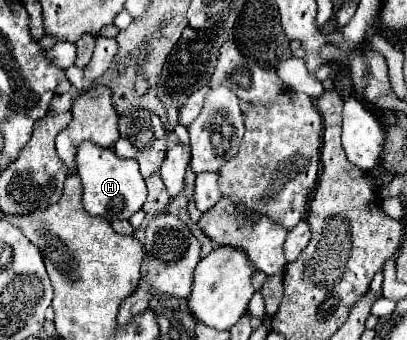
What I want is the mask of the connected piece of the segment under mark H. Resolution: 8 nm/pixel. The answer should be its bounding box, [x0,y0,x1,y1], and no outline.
[76,142,146,222]

